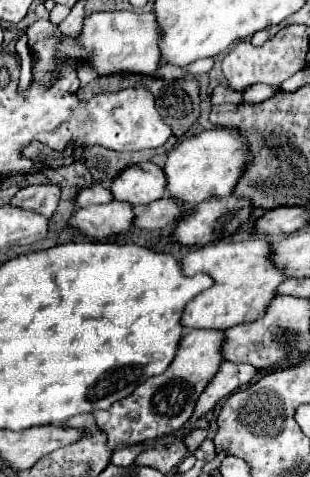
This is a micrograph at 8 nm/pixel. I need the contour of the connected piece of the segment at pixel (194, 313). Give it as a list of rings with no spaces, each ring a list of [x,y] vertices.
[[[246,240],[236,244],[206,244],[182,258],[180,262],[184,276],[194,276],[204,272],[212,276],[214,284],[200,292],[188,308],[184,308],[180,324],[184,328],[202,328],[202,330],[228,330],[236,324],[258,320],[270,300],[276,296],[276,286],[286,280],[286,276],[272,266],[270,246],[264,240]]]

